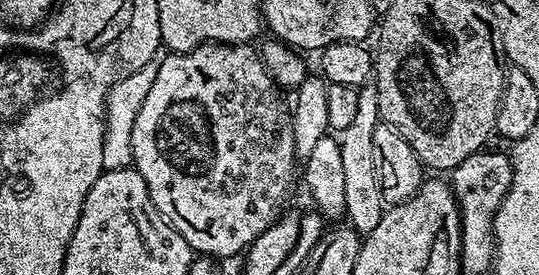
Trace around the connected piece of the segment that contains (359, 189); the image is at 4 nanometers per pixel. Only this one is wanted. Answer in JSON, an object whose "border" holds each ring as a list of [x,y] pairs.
{"border":[[[366,82],[357,89],[359,94],[359,111],[356,112],[351,126],[339,133],[341,145],[339,154],[343,157],[343,175],[345,201],[345,220],[348,227],[358,234],[368,234],[379,226],[379,218],[383,218],[387,207],[379,178],[375,170],[375,130],[379,123],[379,98],[376,83]]]}

